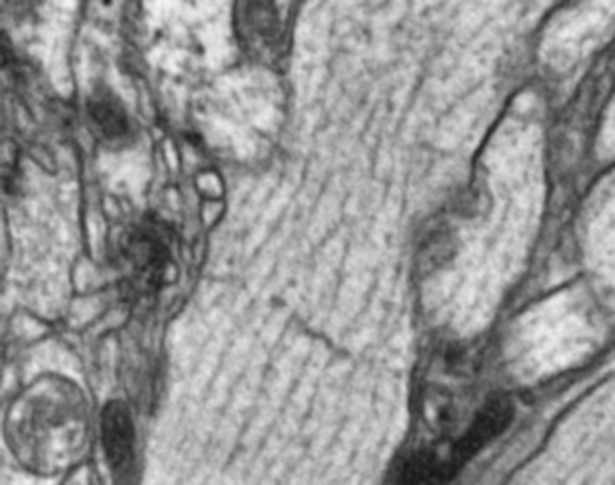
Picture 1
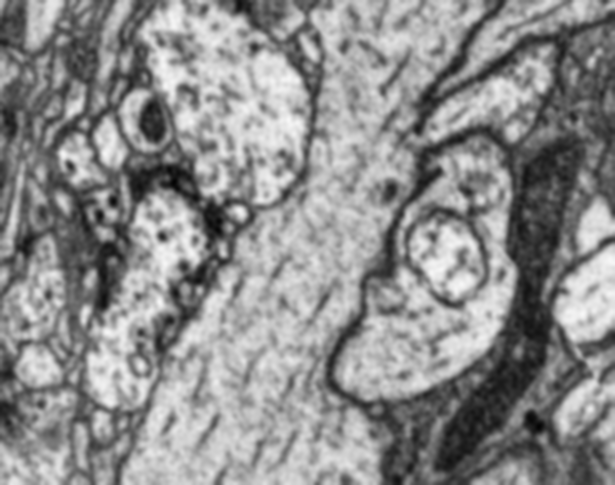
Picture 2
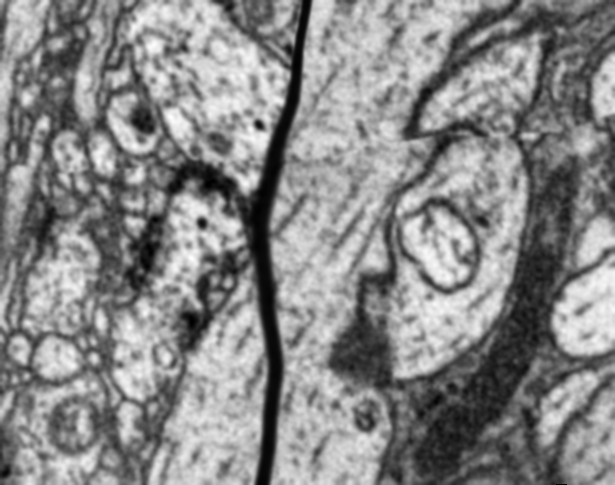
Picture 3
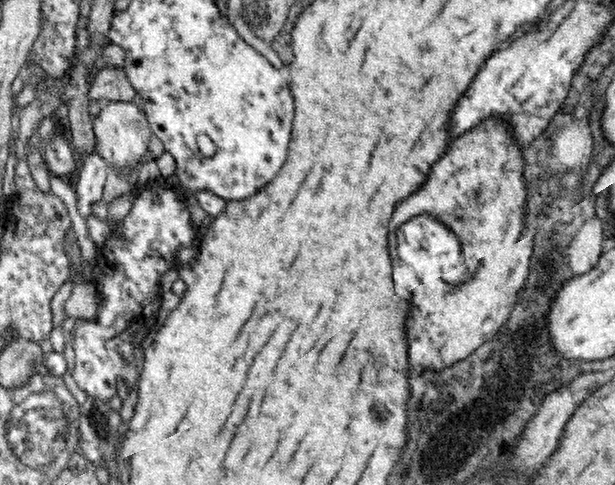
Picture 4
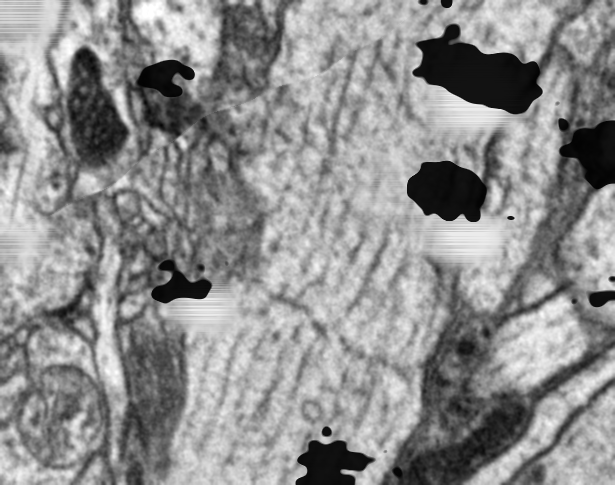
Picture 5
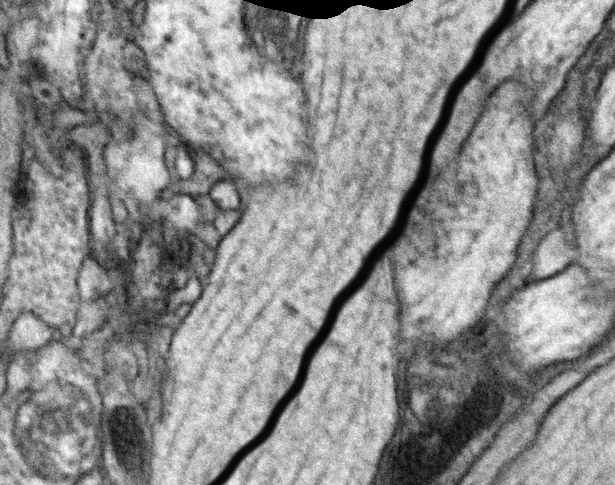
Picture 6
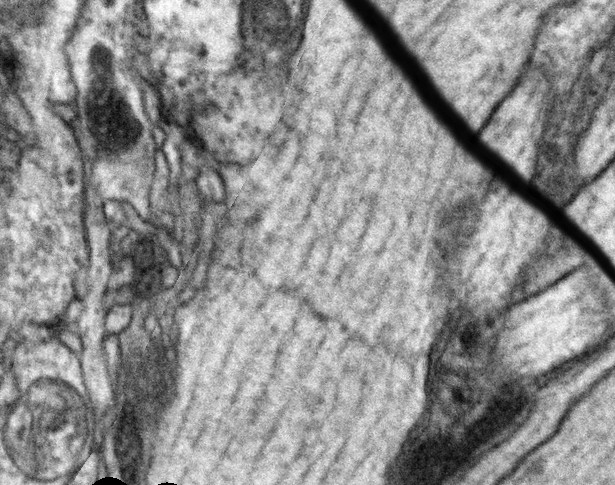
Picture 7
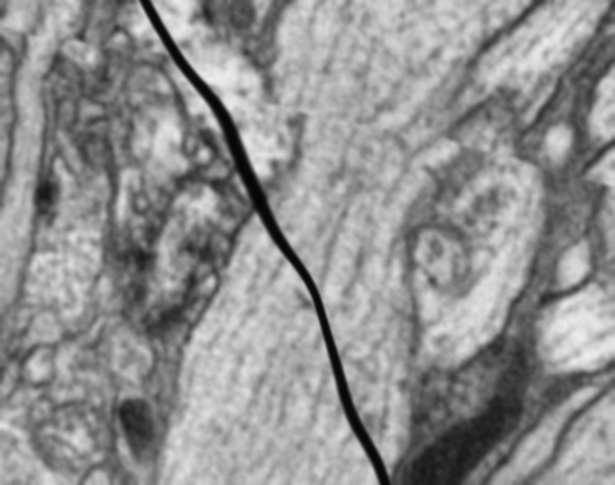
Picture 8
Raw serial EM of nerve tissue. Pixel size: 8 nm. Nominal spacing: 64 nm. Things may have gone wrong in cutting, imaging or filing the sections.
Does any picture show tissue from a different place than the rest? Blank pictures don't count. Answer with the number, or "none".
none

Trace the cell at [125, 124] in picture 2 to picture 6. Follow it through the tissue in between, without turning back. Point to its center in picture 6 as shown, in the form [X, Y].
[138, 169]

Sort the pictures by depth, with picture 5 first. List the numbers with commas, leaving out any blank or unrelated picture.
5, 7, 1, 6, 8, 4, 3, 2

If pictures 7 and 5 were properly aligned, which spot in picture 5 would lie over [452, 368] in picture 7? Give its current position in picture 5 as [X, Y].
[449, 379]

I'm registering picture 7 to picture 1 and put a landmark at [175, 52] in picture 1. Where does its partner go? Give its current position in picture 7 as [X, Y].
[178, 54]

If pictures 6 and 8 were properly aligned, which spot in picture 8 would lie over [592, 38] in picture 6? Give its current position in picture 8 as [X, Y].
[587, 46]

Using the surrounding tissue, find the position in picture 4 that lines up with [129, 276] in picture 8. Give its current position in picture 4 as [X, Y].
[94, 283]

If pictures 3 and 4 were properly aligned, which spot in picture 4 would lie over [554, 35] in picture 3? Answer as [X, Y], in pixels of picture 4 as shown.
[580, 41]

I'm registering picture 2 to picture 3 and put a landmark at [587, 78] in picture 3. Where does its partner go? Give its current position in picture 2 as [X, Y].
[610, 71]

